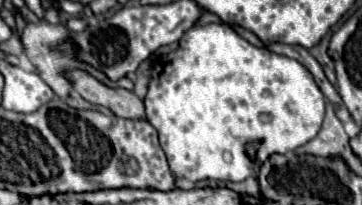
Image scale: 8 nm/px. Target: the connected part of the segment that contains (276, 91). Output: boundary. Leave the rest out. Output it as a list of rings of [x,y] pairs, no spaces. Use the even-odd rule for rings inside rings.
[[[210,23],[190,27],[180,39],[178,49],[172,51],[166,57],[164,67],[156,71],[158,73],[152,73],[148,95],[144,99],[146,119],[158,129],[160,145],[168,157],[168,165],[176,181],[246,181],[248,177],[258,175],[258,169],[266,157],[294,151],[312,141],[324,121],[326,99],[320,93],[312,73],[300,61],[250,45],[228,25]],[[246,141],[258,145],[256,161],[244,153]]]

